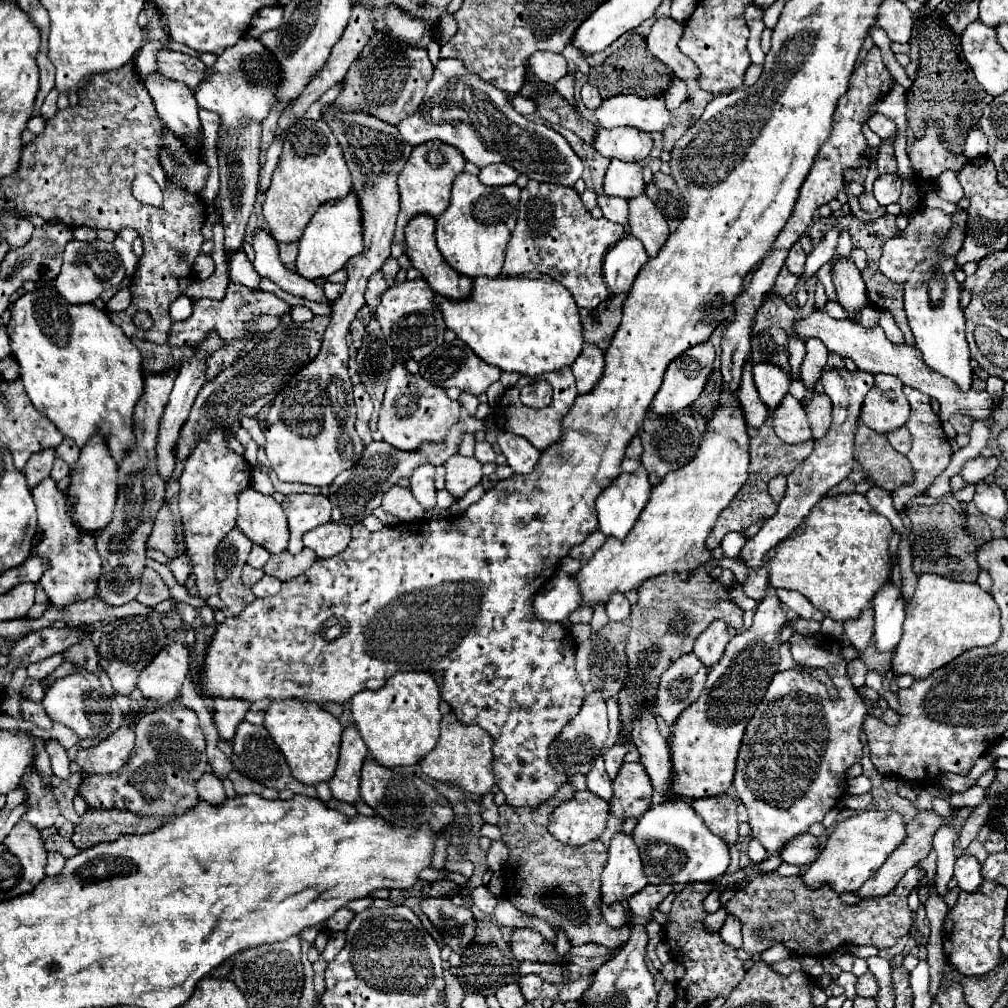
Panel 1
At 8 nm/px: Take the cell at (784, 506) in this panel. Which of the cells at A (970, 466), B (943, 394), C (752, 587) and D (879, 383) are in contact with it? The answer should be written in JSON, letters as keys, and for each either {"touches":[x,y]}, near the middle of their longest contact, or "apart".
{"A":"apart","B":{"touches":[865,371]},"C":{"touches":[763,561]},"D":{"touches":[865,395]}}

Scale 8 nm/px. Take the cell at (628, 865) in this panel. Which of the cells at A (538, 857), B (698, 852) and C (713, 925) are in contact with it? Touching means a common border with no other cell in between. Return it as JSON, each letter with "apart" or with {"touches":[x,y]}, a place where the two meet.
{"A":{"touches":[600,874]},"B":{"touches":[640,858]},"C":"apart"}

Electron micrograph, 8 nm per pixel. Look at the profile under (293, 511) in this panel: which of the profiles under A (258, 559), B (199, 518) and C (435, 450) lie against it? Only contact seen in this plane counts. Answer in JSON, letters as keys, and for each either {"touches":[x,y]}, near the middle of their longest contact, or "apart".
{"A":"apart","B":"apart","C":{"touches":[331,507]}}

